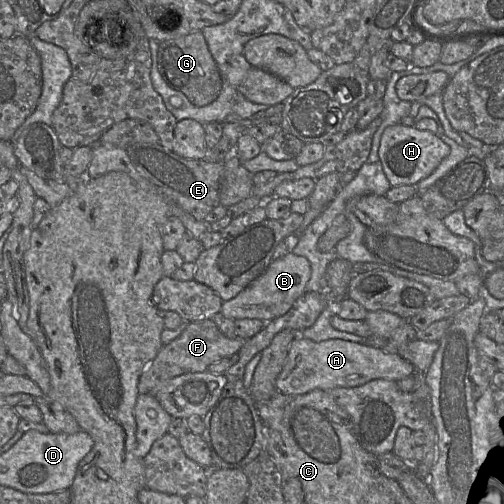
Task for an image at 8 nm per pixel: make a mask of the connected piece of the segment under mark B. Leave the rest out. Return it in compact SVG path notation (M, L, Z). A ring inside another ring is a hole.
M294 253L274 259L267 269L234 298L224 301L220 313L226 318L260 319L268 322L286 314L294 302L306 292L311 277L310 262Z

